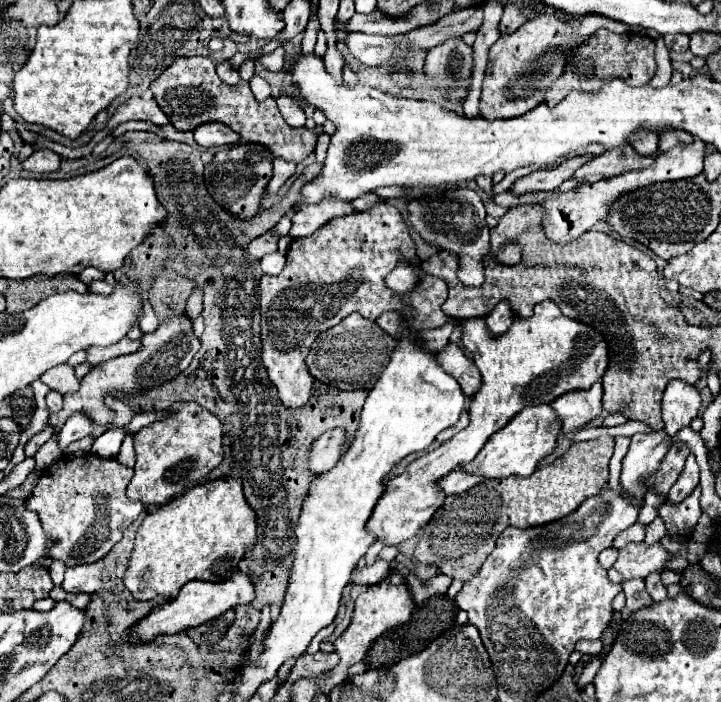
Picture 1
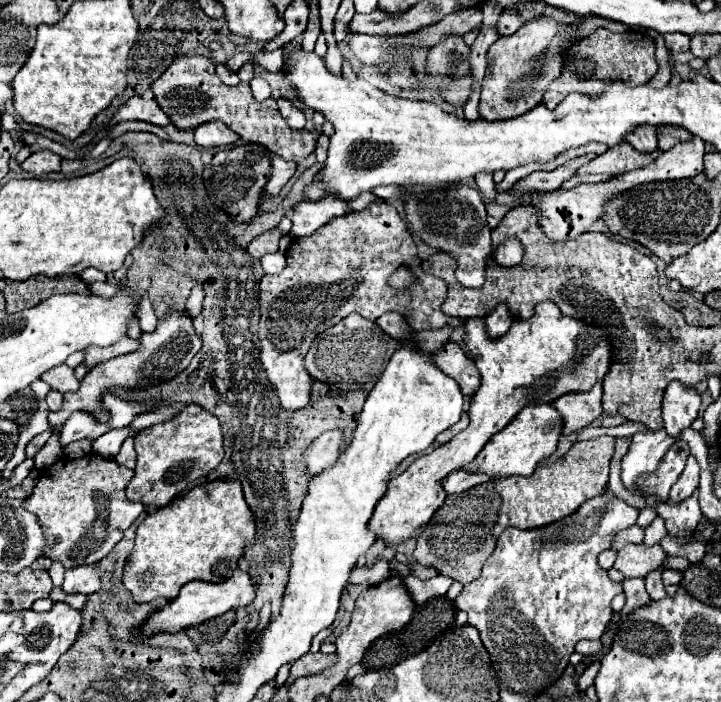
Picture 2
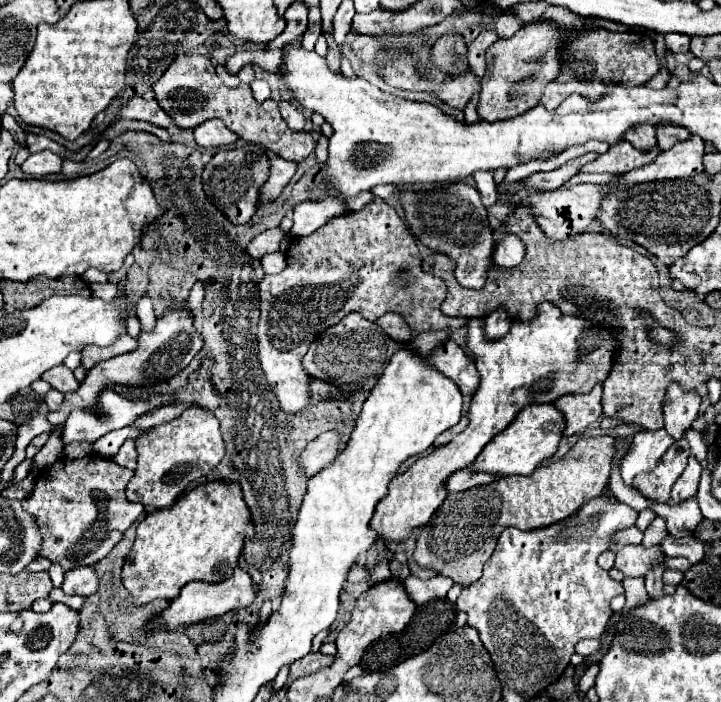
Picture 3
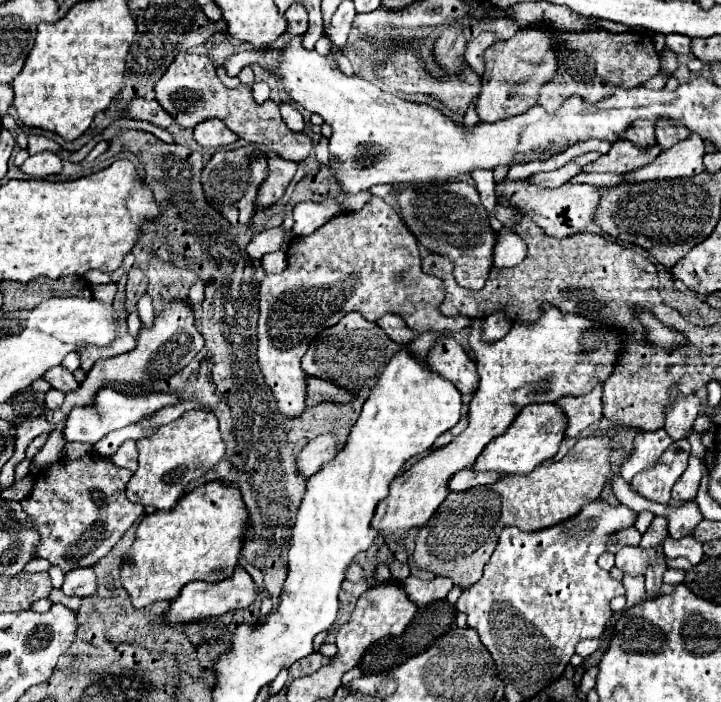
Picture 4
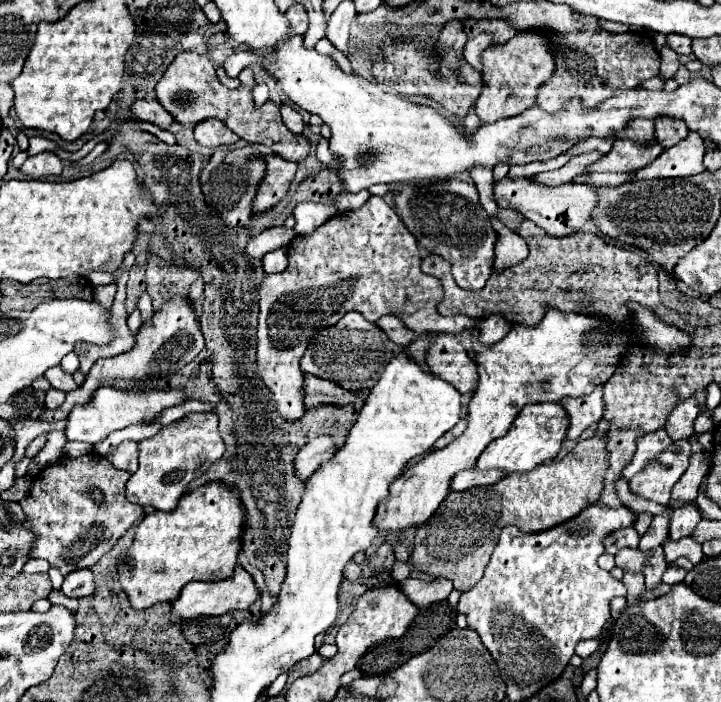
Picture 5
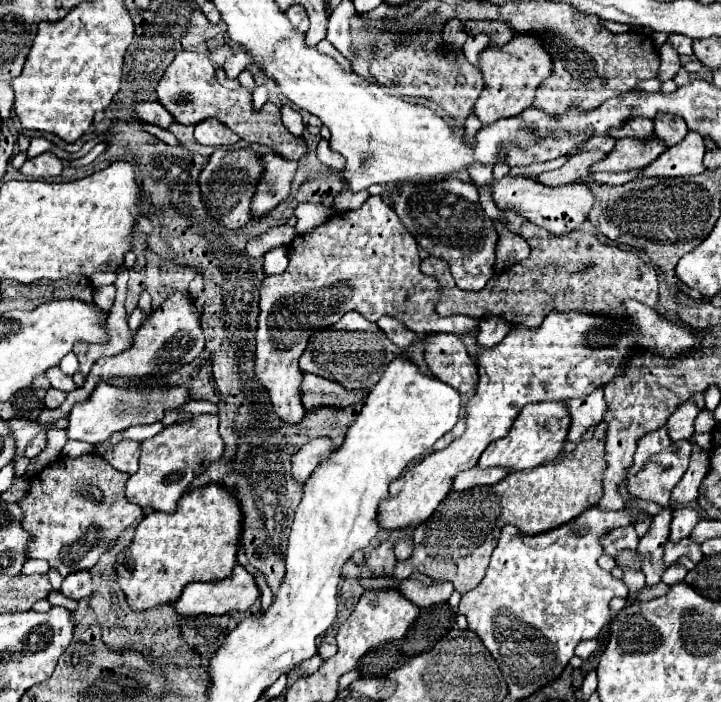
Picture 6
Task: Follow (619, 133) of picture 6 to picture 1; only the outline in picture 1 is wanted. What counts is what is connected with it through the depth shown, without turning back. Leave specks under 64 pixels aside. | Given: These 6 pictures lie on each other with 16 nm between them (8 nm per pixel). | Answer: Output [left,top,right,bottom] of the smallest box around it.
[630,128,658,154]

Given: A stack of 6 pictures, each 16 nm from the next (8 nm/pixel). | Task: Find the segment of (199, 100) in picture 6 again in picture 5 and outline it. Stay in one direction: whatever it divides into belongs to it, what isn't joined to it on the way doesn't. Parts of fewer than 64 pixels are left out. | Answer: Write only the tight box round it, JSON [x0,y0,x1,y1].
[156,52,310,160]

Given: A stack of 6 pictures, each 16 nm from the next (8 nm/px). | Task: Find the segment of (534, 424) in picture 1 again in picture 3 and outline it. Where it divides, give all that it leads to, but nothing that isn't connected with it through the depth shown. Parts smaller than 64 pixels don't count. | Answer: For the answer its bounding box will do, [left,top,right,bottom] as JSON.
[470,404,566,476]

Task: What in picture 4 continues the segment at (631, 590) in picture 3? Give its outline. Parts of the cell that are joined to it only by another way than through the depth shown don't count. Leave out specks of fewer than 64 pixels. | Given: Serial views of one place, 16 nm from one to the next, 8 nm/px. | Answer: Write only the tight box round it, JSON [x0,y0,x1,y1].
[626,576,644,602]

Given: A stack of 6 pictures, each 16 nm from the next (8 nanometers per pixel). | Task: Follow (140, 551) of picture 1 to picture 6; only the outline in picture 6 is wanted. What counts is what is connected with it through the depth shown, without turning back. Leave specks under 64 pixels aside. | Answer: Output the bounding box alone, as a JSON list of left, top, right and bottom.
[116,484,242,612]

